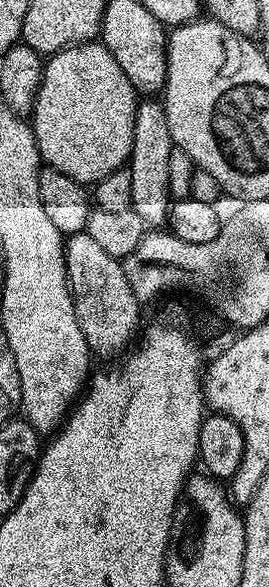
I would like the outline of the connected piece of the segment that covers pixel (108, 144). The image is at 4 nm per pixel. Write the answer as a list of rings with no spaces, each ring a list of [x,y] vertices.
[[[102,41],[84,42],[82,46],[58,50],[46,59],[39,91],[35,94],[34,109],[29,115],[40,159],[57,172],[65,172],[65,176],[84,184],[105,180],[105,176],[128,165],[133,148],[136,105],[137,91],[129,76],[121,72],[121,64],[113,60],[113,52],[109,52]]]

